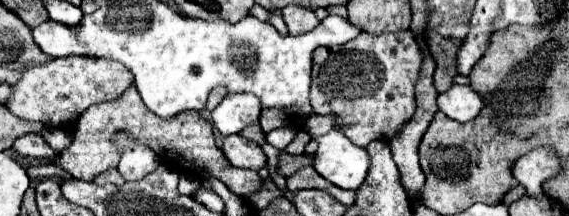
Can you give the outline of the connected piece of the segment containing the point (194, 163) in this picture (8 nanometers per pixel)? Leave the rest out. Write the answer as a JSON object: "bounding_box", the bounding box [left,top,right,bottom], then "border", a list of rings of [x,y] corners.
{"bounding_box":[55,85,263,199],"border":[[[131,85],[123,93],[123,97],[119,97],[115,101],[91,105],[81,115],[81,119],[77,123],[73,145],[67,151],[59,153],[59,157],[55,159],[55,165],[69,171],[75,179],[93,181],[99,173],[103,173],[111,167],[117,167],[117,163],[119,163],[121,153],[117,153],[117,147],[111,141],[111,137],[115,133],[131,133],[131,137],[135,137],[135,141],[143,141],[143,145],[153,149],[159,155],[159,159],[167,167],[175,169],[177,173],[183,173],[183,175],[195,177],[195,179],[203,179],[203,175],[213,175],[213,177],[221,179],[233,193],[237,193],[243,199],[249,199],[249,195],[255,193],[263,185],[263,181],[259,179],[259,175],[255,171],[237,169],[227,161],[223,151],[215,145],[211,123],[207,119],[203,119],[199,111],[183,111],[183,113],[175,115],[173,119],[163,121],[143,105],[135,85]]]}

